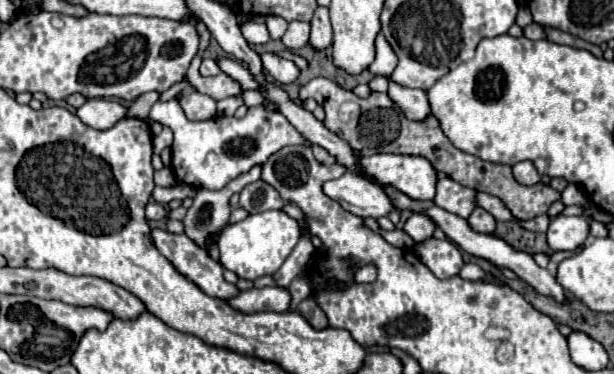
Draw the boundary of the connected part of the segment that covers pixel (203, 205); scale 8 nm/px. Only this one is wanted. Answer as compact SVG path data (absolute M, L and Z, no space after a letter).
M254 166L248 174L238 176L234 182L226 184L222 190L206 190L200 188L192 200L192 206L186 212L184 222L184 234L196 242L198 246L208 248L210 256L218 260L218 246L210 244L206 246L206 240L212 236L218 236L230 218L230 196L234 192L240 192L246 184L256 182L260 178L260 166Z

